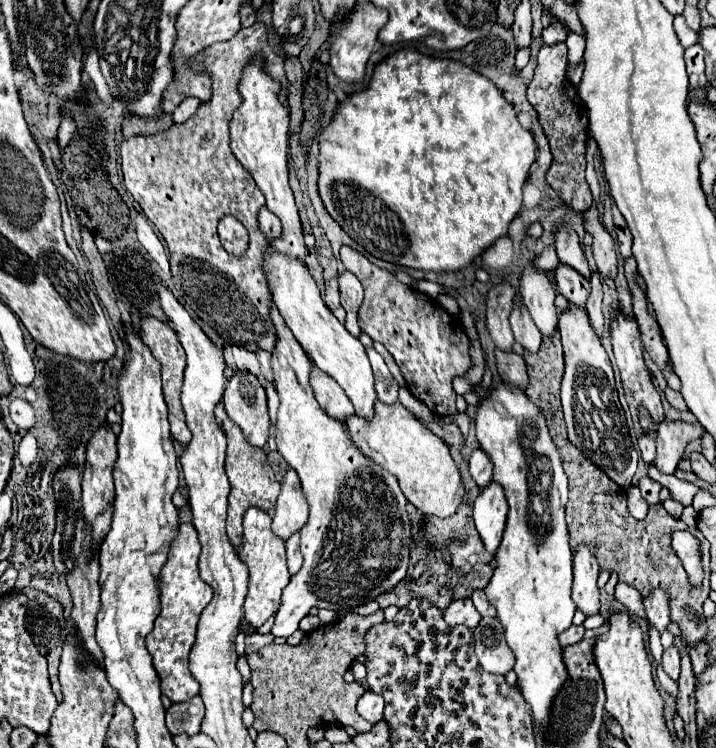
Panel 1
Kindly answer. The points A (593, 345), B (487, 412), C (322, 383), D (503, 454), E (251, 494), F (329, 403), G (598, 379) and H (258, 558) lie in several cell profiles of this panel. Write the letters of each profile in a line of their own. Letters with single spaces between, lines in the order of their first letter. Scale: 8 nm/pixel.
A G
B D
C F
E
H

